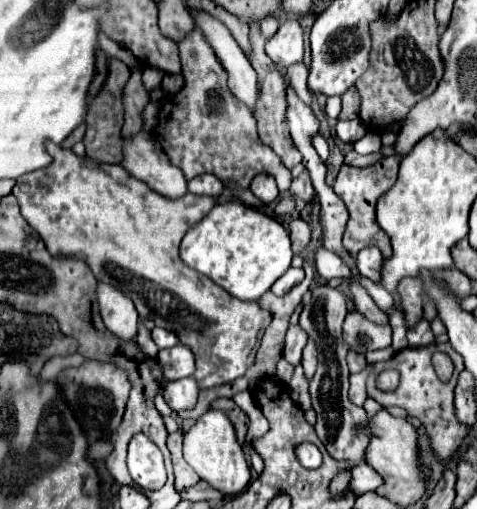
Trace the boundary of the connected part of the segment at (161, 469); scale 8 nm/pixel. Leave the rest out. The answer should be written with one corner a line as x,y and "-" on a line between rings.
137,433
131,439
127,465
129,465
129,473
133,481
141,489
161,489
167,481
163,455
159,447
143,433

